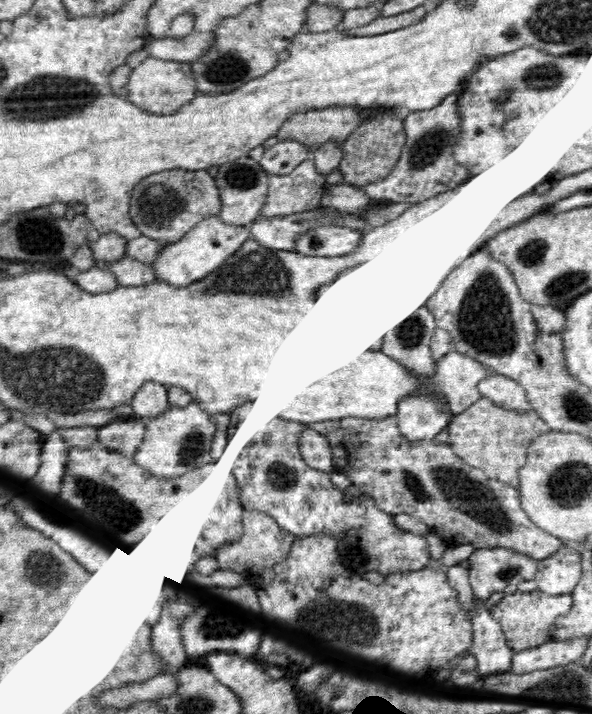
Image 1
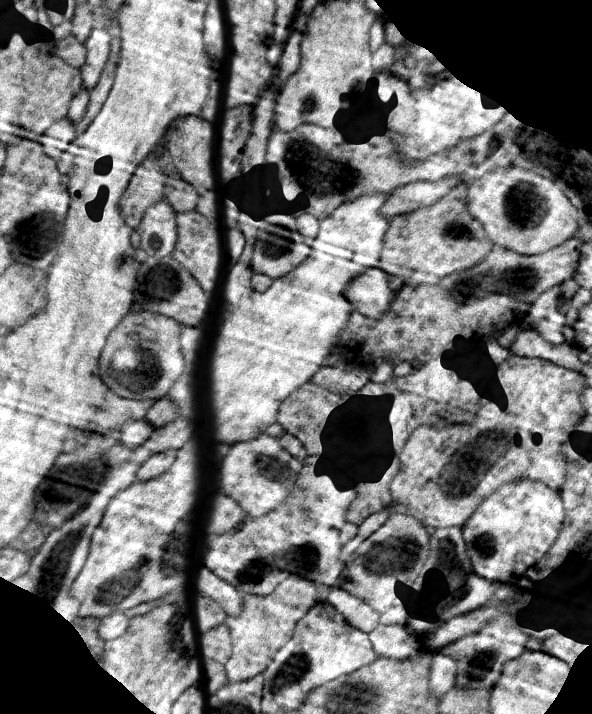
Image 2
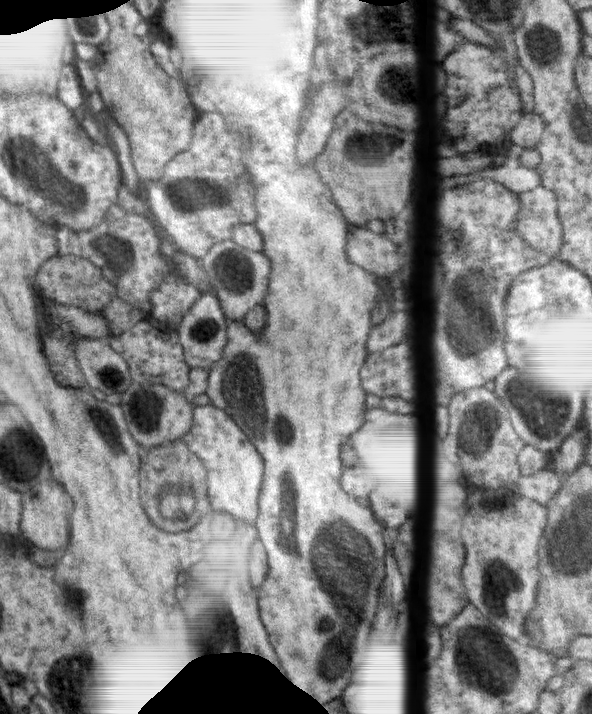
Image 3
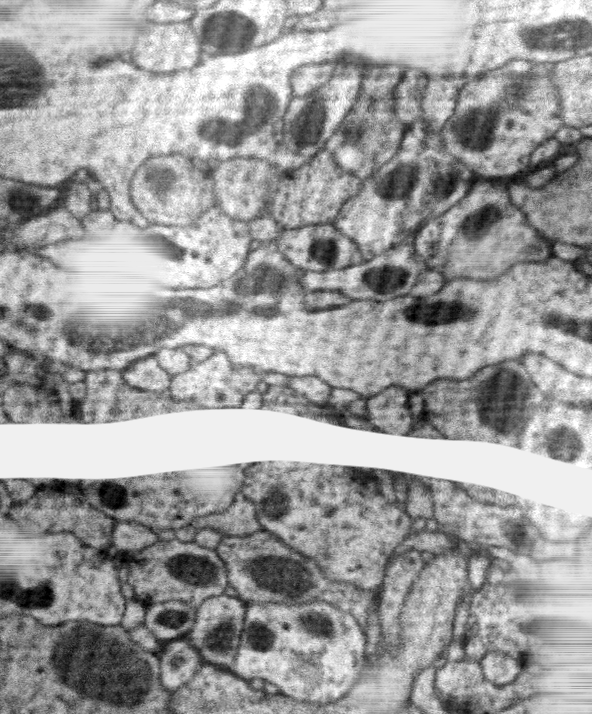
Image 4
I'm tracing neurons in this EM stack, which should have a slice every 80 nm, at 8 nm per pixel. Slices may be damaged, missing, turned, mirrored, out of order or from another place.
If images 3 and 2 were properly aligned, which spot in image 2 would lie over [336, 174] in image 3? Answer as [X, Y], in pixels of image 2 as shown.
[408, 230]

